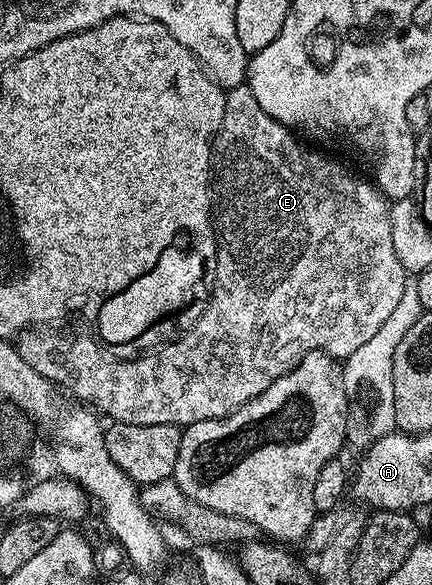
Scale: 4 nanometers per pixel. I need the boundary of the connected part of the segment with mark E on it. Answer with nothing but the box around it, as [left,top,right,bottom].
[17,85,409,429]

